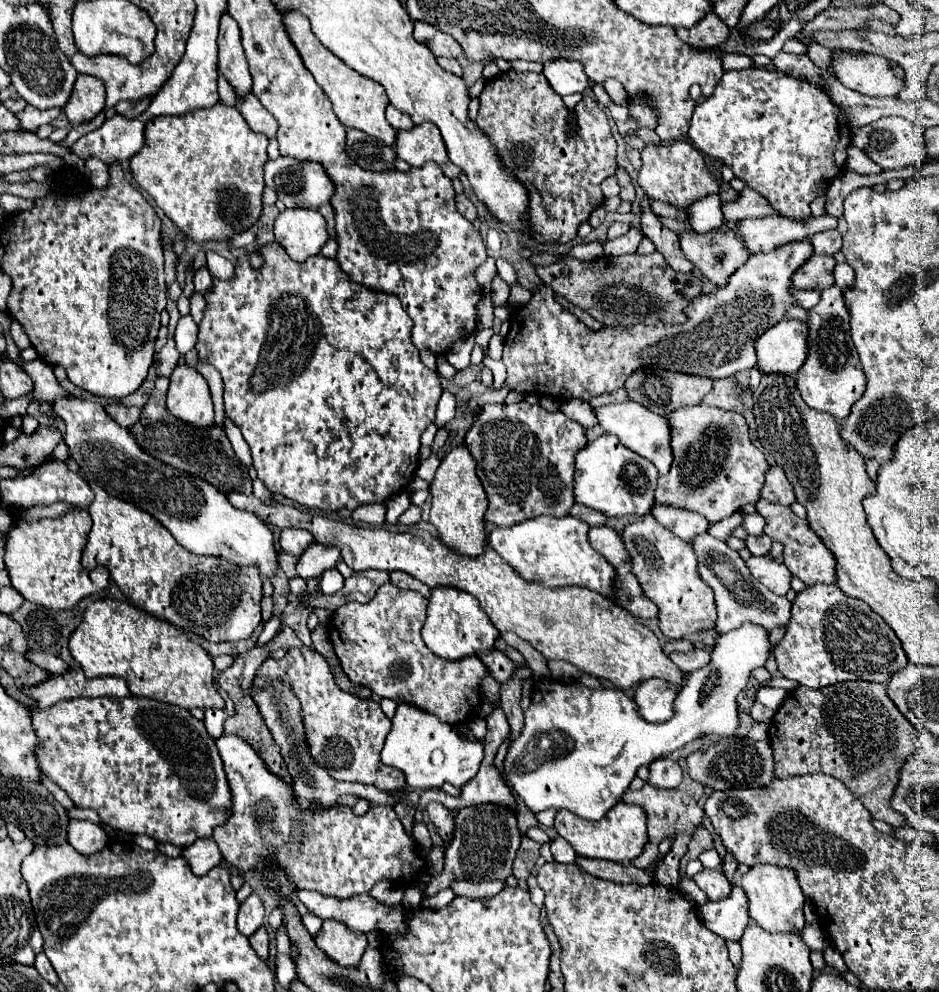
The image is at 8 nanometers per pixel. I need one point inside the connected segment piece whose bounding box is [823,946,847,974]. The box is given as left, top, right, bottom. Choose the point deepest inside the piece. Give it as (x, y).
(832, 956)

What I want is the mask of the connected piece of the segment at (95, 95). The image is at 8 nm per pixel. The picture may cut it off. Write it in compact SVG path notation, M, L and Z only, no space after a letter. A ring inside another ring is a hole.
M79 74L71 98L63 108L71 126L93 120L103 108L105 108L105 84L95 76Z

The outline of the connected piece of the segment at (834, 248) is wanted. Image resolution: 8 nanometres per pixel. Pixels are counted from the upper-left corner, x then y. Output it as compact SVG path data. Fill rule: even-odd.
M839 230L817 232L815 236L811 236L811 244L815 254L835 254L841 250L841 234Z

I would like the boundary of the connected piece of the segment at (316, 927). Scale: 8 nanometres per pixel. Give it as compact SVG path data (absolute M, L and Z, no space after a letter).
M307 914L307 916L303 916L303 924L305 924L305 928L311 932L311 936L315 936L319 930L321 930L321 924L323 924L323 920L319 918L319 916L315 916L315 914Z

